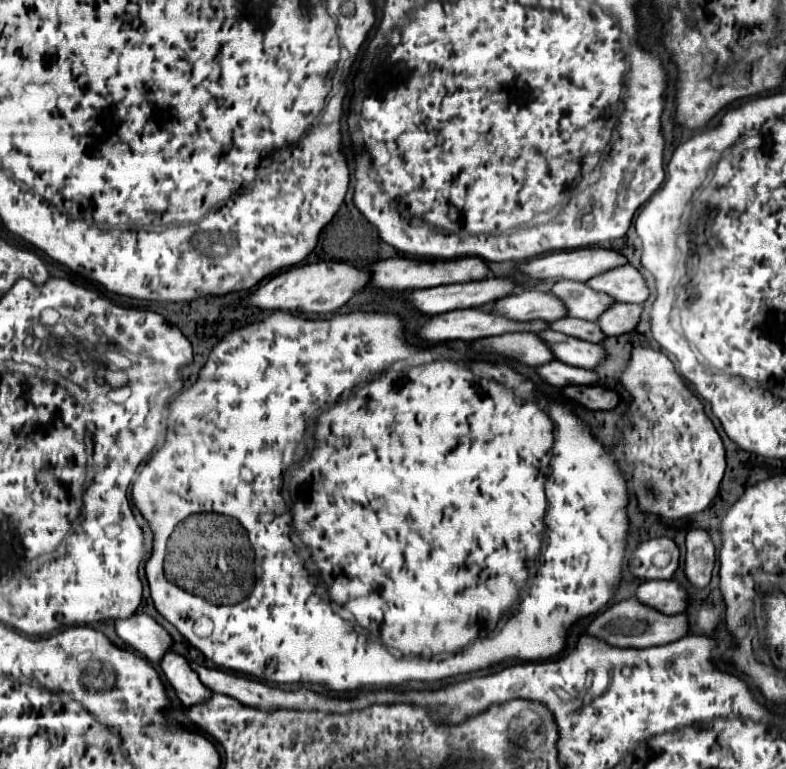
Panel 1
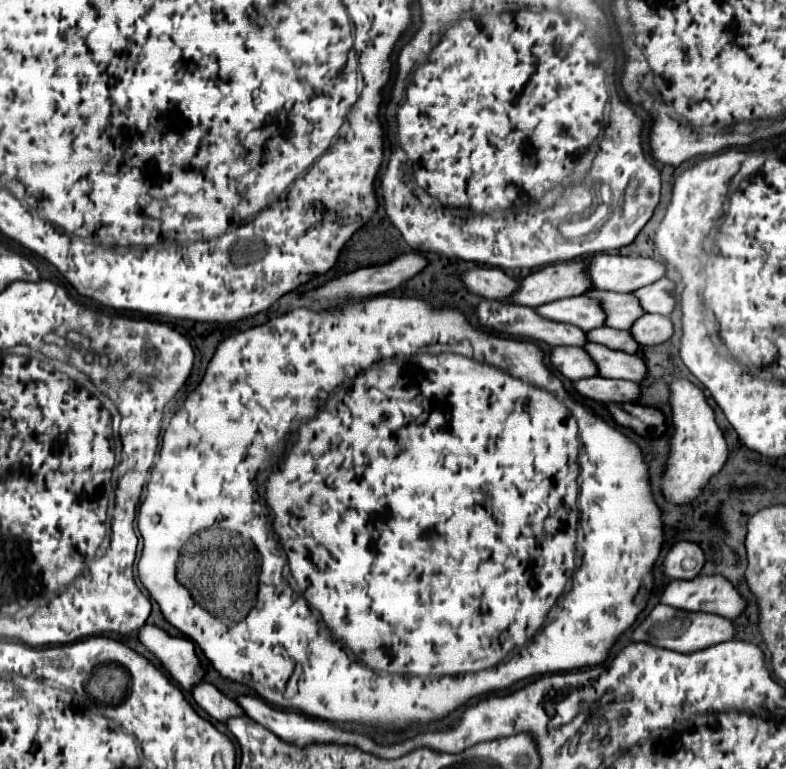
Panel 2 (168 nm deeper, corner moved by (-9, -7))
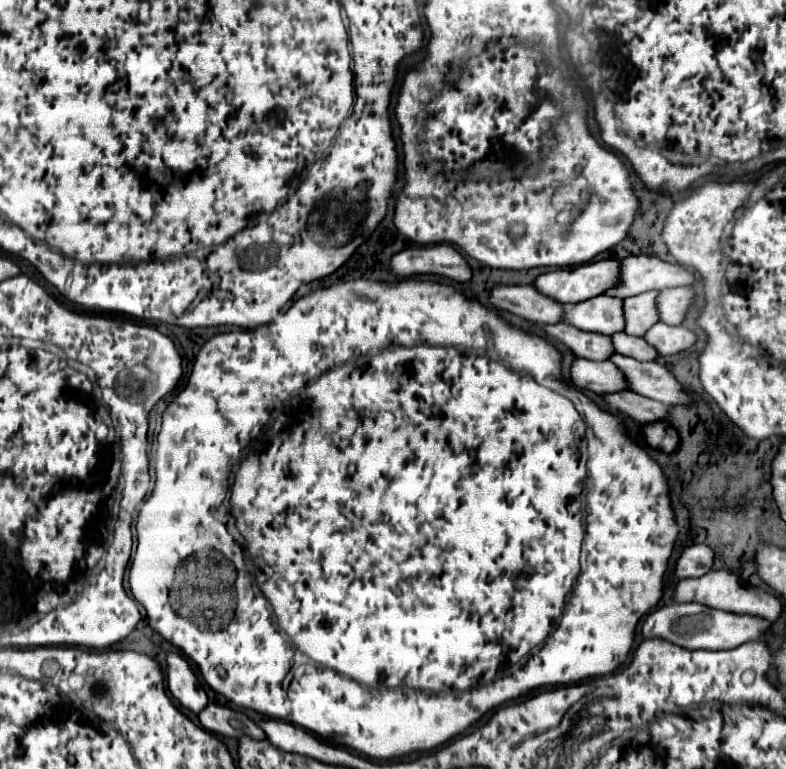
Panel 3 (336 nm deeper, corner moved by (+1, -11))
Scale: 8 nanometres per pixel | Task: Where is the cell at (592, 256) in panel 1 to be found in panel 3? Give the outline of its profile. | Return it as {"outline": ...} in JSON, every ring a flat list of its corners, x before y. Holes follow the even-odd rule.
{"outline":[[630,256,622,260,620,284,608,290,608,296,628,298,648,290,666,290,694,284,694,274,680,264,670,264,658,256]]}

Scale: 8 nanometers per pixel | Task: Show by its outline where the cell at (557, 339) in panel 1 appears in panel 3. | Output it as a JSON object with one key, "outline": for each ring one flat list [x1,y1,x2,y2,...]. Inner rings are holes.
{"outline":[[614,354,610,358,624,374,630,384,630,390,658,400,666,406,678,406,678,404,692,404,692,396,680,388,678,380,670,370,666,370,658,362,638,362,622,354]]}

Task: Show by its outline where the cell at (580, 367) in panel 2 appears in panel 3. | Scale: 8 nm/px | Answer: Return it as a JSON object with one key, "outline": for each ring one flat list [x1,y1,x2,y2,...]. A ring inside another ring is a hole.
{"outline":[[578,358,572,364,572,382,578,388,588,388,602,396,628,388,626,376,614,366,614,362,592,362,584,358]]}

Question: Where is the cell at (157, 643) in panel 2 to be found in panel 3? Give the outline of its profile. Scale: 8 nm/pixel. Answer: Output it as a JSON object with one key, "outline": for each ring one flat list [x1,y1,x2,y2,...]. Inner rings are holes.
{"outline":[[168,654,168,688,180,706,194,714,200,714,200,710,208,706,208,696,200,688,198,678,190,670,188,662,178,654]]}

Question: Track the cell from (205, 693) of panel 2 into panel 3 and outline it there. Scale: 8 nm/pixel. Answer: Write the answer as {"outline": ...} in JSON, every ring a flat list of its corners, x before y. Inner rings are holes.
{"outline":[[208,704,200,712,198,718,200,718,200,724,208,732,214,732,220,736,228,736,228,738,248,736,248,738,256,738,256,740,266,738,264,730,254,720,250,720,244,712,234,712,234,710,224,708,224,706]]}

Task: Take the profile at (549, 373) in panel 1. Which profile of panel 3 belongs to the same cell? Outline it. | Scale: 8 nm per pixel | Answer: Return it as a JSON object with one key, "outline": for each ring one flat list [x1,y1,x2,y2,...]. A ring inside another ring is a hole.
{"outline":[[632,390,614,392,614,394,608,394,604,398,612,408,616,408,618,412,634,418,640,424,666,420,666,416,668,416,668,406,664,406,662,402,650,400,646,396,640,396,640,394,632,392]]}

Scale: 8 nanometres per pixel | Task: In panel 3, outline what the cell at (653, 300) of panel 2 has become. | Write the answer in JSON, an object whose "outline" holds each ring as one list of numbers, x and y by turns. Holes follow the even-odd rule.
{"outline":[[670,288,670,290,662,290,658,294,658,310,660,310,660,318,662,322,670,324,670,326,680,326,690,310,690,306,694,304,696,292,692,288]]}

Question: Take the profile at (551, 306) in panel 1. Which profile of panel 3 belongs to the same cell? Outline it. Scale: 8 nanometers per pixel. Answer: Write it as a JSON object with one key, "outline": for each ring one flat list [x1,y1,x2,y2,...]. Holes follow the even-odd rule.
{"outline":[[606,294,590,298,586,302,568,304,564,322,600,334,616,334,624,330,624,310,622,298,610,298]]}

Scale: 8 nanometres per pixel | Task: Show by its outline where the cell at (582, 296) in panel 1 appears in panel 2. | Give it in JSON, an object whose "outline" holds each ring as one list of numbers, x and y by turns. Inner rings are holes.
{"outline":[[588,290,584,296,594,298,600,302,606,314,606,326,618,330,630,330,630,326,644,314,638,300,632,294,618,294,618,292,602,292,602,290]]}

